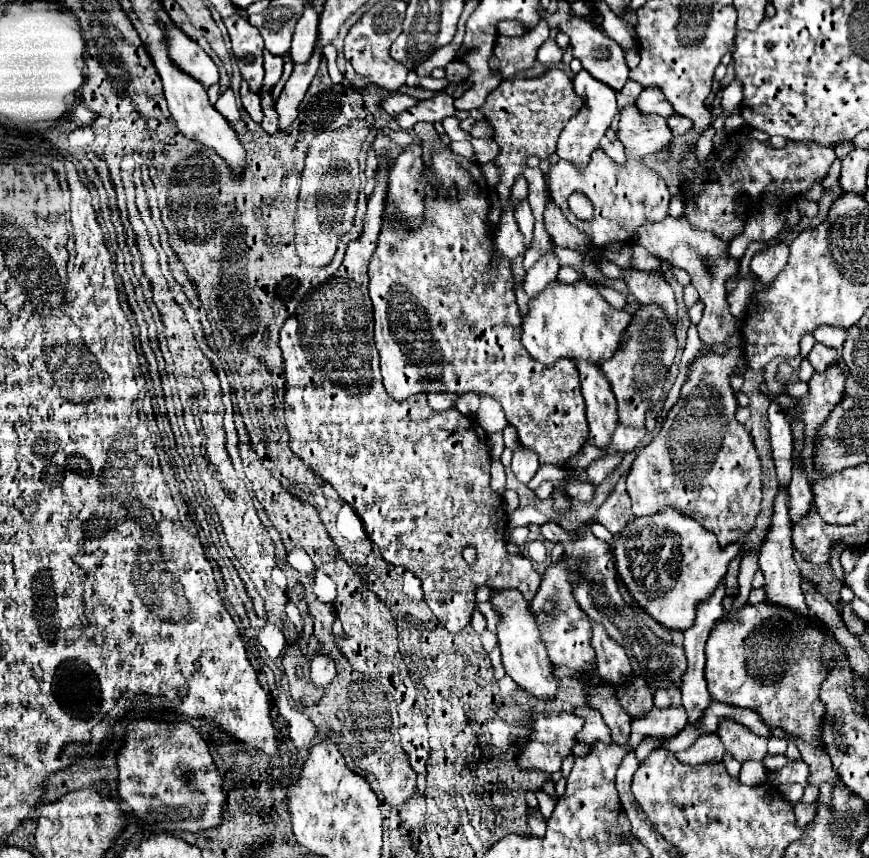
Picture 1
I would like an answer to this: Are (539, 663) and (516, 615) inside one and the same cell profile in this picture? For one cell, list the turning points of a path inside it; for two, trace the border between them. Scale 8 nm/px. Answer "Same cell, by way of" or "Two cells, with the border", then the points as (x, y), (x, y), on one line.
Same cell, by way of (526, 641)

